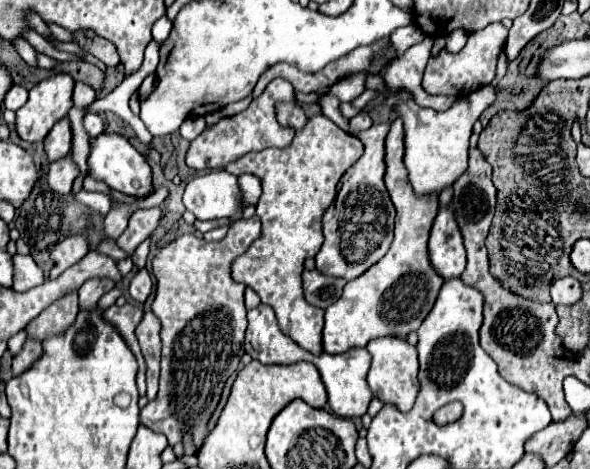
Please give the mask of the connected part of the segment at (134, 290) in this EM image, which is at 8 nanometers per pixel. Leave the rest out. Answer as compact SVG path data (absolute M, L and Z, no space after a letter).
M147 268L145 270L137 270L133 280L131 280L131 286L129 286L131 298L137 300L137 302L145 302L149 292L151 292L151 278L149 278Z

